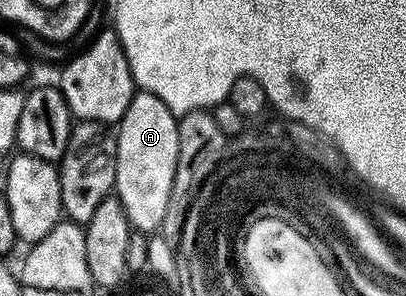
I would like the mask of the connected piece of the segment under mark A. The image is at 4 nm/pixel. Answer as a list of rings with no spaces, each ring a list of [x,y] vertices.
[[[136,92],[129,103],[122,121],[118,122],[117,136],[115,137],[115,187],[120,203],[123,204],[123,214],[132,230],[146,235],[162,230],[165,219],[165,207],[169,207],[169,191],[173,191],[173,175],[177,171],[177,151],[179,140],[177,131],[179,123],[176,114],[165,107],[161,99],[152,93]]]

